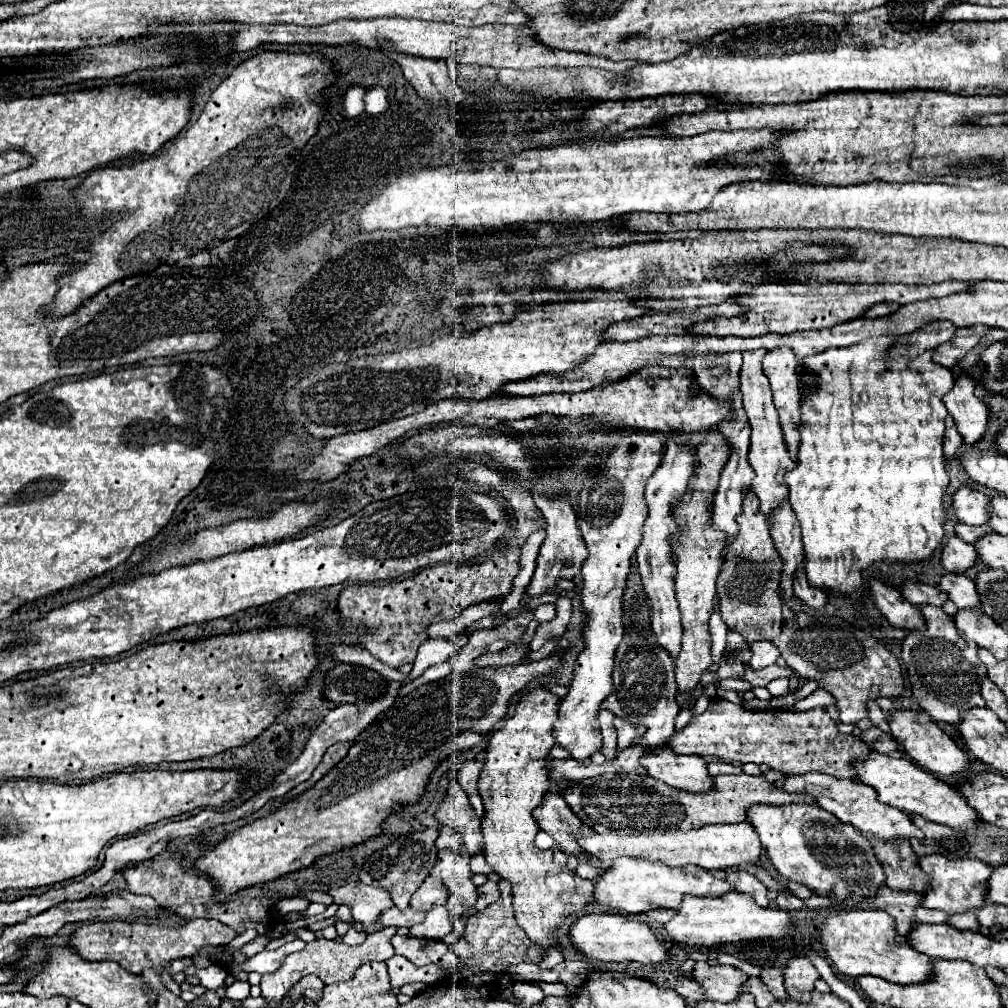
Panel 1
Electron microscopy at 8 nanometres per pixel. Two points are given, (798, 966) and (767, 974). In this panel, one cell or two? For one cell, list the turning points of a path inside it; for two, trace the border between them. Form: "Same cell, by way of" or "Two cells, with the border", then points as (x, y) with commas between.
Two cells, with the border (782, 968), (784, 975), (784, 986), (786, 987), (789, 997)

